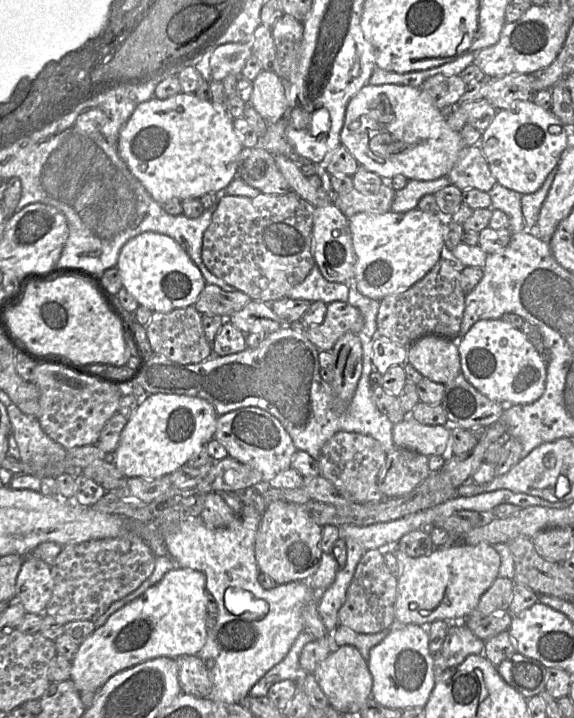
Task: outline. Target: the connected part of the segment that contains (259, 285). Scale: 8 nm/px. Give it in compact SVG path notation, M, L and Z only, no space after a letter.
M289 191L286 194L261 193L256 197L225 195L217 202L211 223L204 233L201 254L202 261L211 273L233 286L236 290L247 294L252 300L272 303L278 299L288 297L291 289L301 283L314 266L314 257L312 253L312 223L314 210L315 207L311 203L304 200L293 191Z

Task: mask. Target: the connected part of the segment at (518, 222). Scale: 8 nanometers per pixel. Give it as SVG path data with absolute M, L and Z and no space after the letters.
M496 183L488 192L491 198L491 209L503 211L509 218L509 230L512 234L526 231L524 223L521 197L522 195Z

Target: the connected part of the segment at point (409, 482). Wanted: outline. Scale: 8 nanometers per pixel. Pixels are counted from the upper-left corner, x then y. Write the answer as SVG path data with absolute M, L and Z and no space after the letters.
M396 447L387 455L386 477L379 486L386 498L404 496L418 487L431 473L429 456Z

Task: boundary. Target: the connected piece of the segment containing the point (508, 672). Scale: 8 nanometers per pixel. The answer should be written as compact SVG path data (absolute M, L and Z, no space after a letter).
M519 653L497 666L502 679L527 700L545 690L548 680L547 670L539 661Z

